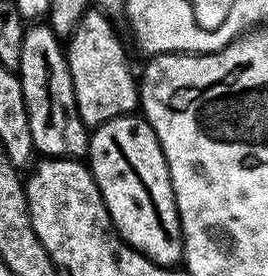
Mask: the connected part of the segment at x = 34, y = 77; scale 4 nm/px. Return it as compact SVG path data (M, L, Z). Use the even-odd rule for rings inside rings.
M34 22L27 27L16 75L22 83L35 153L56 160L85 157L90 151L90 132L78 113L63 41L50 29L49 23Z

